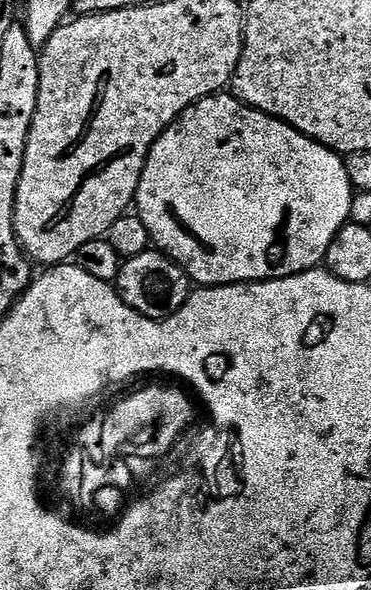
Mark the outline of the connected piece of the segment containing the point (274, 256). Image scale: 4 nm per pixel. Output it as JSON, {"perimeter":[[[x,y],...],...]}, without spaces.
{"perimeter":[[[219,92],[209,98],[201,98],[199,102],[193,102],[156,140],[146,157],[144,172],[140,176],[136,213],[140,220],[144,220],[144,228],[148,228],[151,243],[176,264],[180,264],[180,268],[186,270],[191,283],[202,288],[239,286],[241,282],[268,282],[271,278],[287,278],[319,269],[326,261],[328,248],[332,248],[332,240],[336,240],[338,233],[350,221],[355,193],[354,187],[350,185],[343,155],[335,154],[327,146],[314,142],[287,122],[252,109],[234,97],[233,93]]]}

